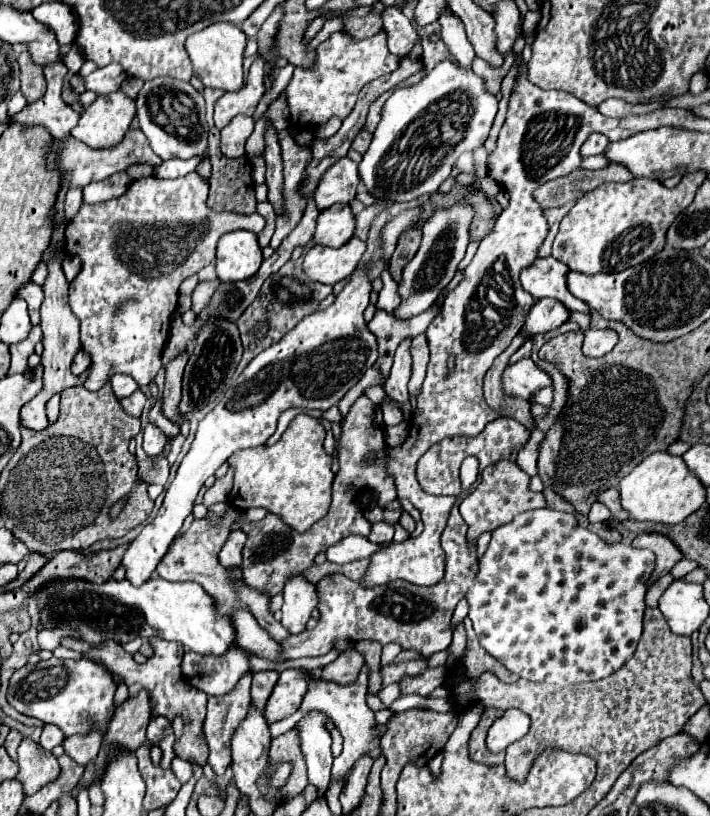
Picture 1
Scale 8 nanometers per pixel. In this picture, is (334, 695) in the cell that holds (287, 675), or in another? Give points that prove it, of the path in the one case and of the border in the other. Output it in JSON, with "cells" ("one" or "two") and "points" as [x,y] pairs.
{"cells":"two","points":[[269,725],[277,723],[277,721],[284,718],[289,718],[298,711],[304,696],[307,694],[309,679],[312,677]]}

